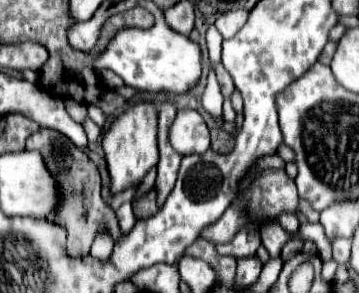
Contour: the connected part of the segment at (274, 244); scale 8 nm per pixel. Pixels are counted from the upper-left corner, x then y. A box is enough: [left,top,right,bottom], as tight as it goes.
[261,223,295,259]

